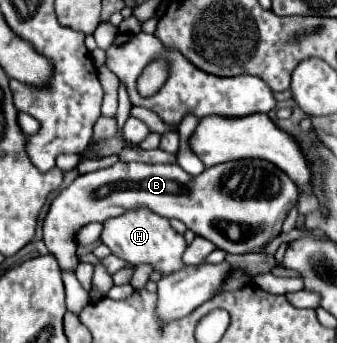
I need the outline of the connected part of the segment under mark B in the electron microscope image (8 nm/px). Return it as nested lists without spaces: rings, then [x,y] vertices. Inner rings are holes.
[[[248,159],[248,161],[230,161],[222,165],[208,167],[202,175],[190,175],[180,165],[148,165],[148,163],[114,163],[112,167],[98,169],[94,173],[86,173],[74,179],[74,183],[62,189],[56,199],[50,203],[50,211],[44,219],[44,241],[48,251],[58,259],[62,269],[76,269],[76,233],[92,223],[92,221],[106,221],[108,217],[122,215],[134,207],[148,207],[162,217],[176,217],[180,219],[190,231],[196,235],[212,241],[218,249],[226,253],[256,253],[262,251],[276,235],[282,231],[282,223],[290,209],[298,203],[298,187],[288,179],[284,171],[268,161]],[[230,227],[248,227],[250,237],[232,237]]]

